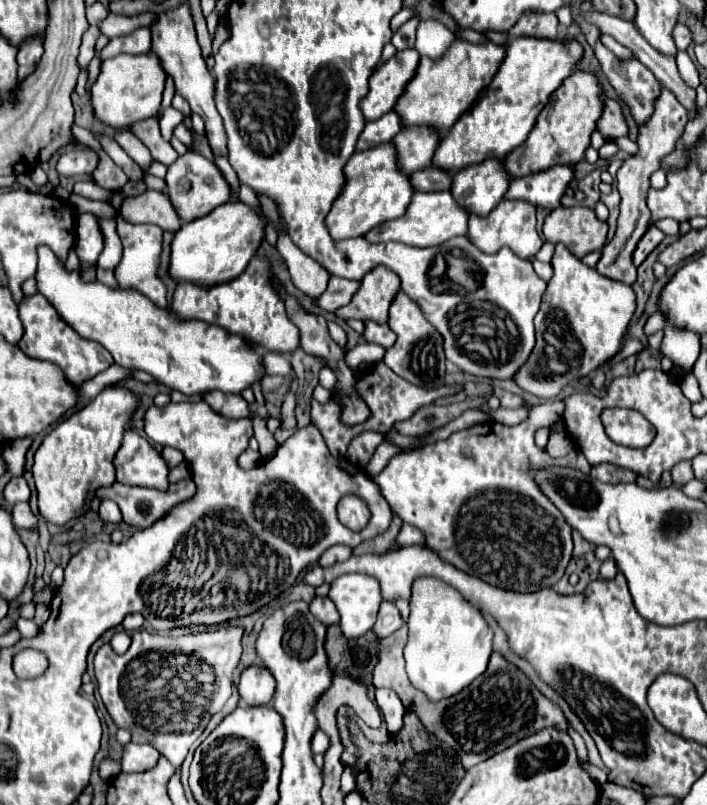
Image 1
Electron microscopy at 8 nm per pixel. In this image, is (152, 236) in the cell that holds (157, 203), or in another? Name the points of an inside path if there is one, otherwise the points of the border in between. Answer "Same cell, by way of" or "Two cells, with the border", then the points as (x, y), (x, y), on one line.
Two cells, with the border (120, 210), (120, 214), (122, 214), (122, 218), (126, 222), (157, 224), (165, 231)

